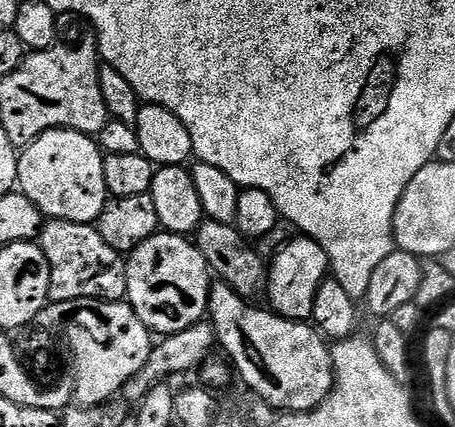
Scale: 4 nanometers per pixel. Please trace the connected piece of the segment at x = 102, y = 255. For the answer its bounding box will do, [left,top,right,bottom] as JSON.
[40,220,128,301]

